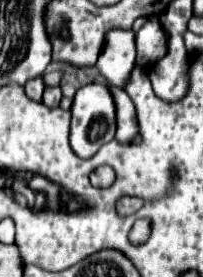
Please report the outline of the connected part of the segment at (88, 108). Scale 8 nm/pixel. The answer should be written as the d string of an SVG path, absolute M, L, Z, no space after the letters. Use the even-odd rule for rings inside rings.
M91 83L81 87L75 93L73 105L71 105L71 133L69 143L77 157L87 159L93 157L99 147L109 143L115 137L115 105L109 93L109 87L105 83Z

